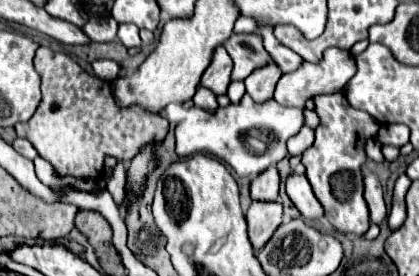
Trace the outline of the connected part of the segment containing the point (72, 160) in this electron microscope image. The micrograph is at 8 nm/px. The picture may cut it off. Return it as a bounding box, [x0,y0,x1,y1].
[16,47,168,177]

